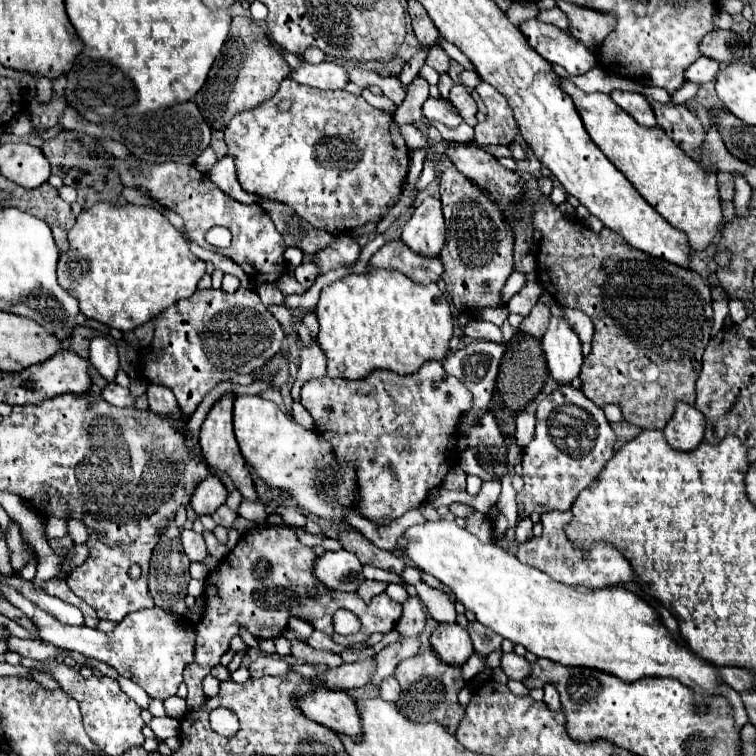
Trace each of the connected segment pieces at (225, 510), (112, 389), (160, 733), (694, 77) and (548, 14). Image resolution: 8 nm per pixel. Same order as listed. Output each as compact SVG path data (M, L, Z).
M224 504L224 506L220 506L220 508L212 514L212 518L214 518L214 522L216 522L218 526L232 526L232 522L238 518L238 514L234 514L234 512Z
M108 384L104 390L102 390L102 398L114 406L134 406L134 398L130 396L130 390L128 388L122 388L118 384Z
M168 716L154 718L150 722L150 728L154 730L154 734L156 734L158 740L166 740L170 736L178 736L178 726L180 726L180 722L176 718L168 718Z
M702 56L694 64L690 64L690 68L684 70L684 78L686 78L686 82L706 84L706 82L712 82L716 78L718 70L720 70L720 64L716 60Z
M552 8L552 10L540 12L538 18L540 18L542 22L546 22L546 24L554 24L554 26L558 26L558 28L562 28L562 30L568 28L568 18L564 16L564 12L562 12L560 8Z

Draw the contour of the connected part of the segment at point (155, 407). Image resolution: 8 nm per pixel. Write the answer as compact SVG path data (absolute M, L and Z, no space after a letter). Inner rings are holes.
M160 384L148 386L148 402L150 402L150 410L156 414L178 414L180 412L172 390Z

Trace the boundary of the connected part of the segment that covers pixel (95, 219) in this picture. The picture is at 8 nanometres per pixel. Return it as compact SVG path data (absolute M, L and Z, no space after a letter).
M98 202L92 208L82 210L74 228L68 232L68 242L68 252L60 254L58 260L58 284L78 300L80 312L86 318L94 318L122 332L130 332L146 324L180 298L192 296L198 280L206 272L206 264L190 252L186 238L162 212L148 206L114 206L108 202Z

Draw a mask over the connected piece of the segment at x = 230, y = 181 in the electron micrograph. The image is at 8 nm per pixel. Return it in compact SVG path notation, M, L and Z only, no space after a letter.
M226 156L222 160L218 160L212 170L208 172L208 178L228 196L232 196L234 200L242 202L242 204L258 204L260 198L256 194L248 194L242 190L238 178L236 178L236 166L234 166L234 158Z

